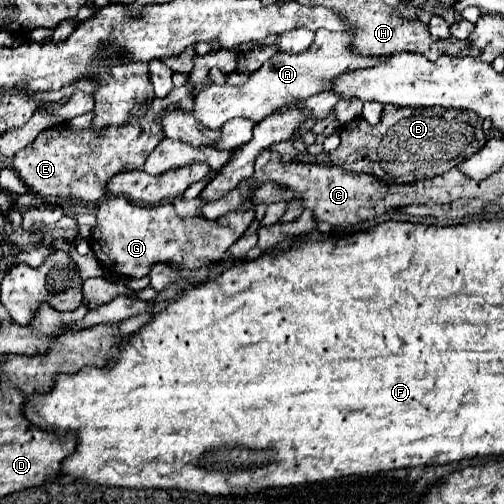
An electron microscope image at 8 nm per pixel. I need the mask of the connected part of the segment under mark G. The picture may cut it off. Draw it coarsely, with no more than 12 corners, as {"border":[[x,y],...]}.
{"border":[[107,198],[91,246],[119,276],[223,260],[255,210],[179,218]]}

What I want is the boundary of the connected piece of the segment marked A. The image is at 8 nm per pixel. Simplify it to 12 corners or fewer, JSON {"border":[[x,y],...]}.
{"border":[[317,30],[299,54],[279,52],[243,86],[209,84],[195,114],[217,130],[263,120],[327,90],[381,56],[351,32]]}

